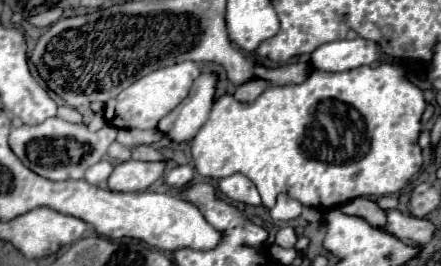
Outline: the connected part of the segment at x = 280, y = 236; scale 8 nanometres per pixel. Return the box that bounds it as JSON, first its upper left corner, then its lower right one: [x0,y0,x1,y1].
[275,227,297,249]

